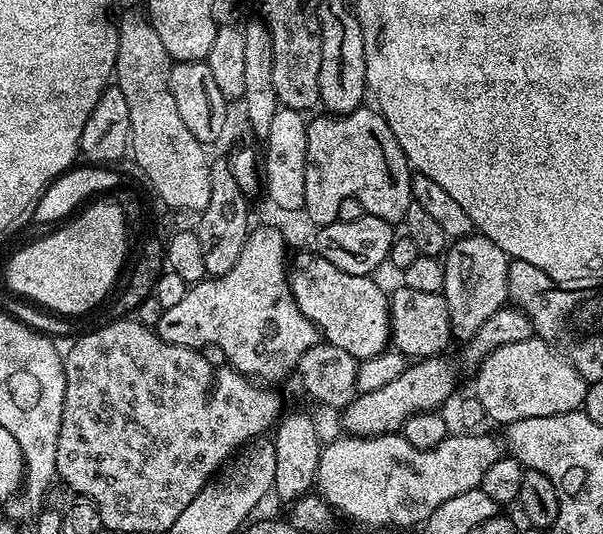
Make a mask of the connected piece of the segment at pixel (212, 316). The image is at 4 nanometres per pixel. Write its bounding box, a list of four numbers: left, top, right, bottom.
[154,225,322,385]

